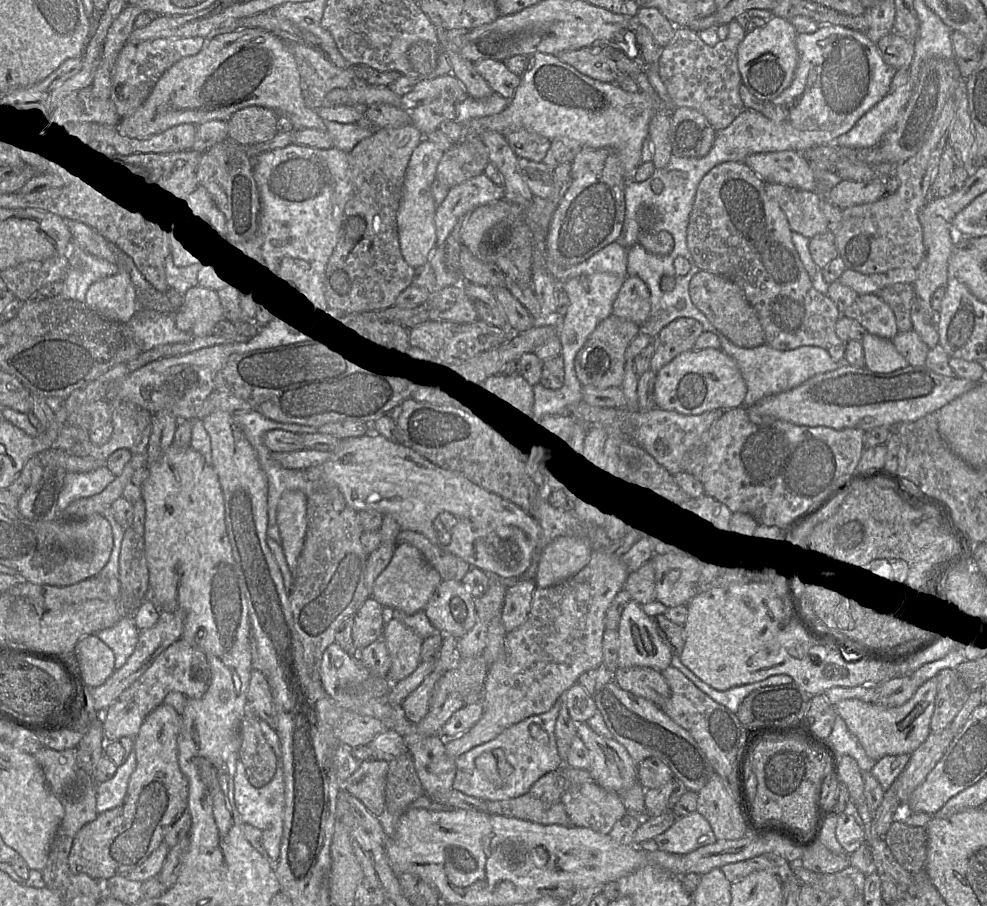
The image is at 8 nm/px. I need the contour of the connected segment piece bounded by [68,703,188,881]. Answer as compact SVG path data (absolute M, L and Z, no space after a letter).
M161 704L144 719L134 738L136 768L131 774L123 802L84 825L75 835L68 865L75 874L106 881L141 865L164 841L164 837L187 811L188 782L178 764L177 738L182 717L168 704Z

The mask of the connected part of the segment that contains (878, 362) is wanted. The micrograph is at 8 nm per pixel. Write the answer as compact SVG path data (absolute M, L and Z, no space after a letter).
M866 333L861 340L865 368L887 374L905 368L907 360L896 350L892 340Z

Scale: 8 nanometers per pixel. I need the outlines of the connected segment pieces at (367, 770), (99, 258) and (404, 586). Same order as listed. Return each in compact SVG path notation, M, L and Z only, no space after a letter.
M385 760L361 761L343 786L376 817L385 809L385 788L389 763Z
M84 223L75 224L75 234L69 249L68 272L60 294L64 300L74 300L86 304L86 293L97 281L111 277L118 272L117 261L121 250L96 230Z
M400 543L396 545L388 566L376 578L372 596L383 607L414 614L425 609L441 581L439 573L417 548L408 543Z

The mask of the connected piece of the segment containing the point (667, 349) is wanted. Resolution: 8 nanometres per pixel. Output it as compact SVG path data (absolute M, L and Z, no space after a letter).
M679 317L657 335L659 345L651 360L651 369L658 372L678 355L692 350L701 333L702 324L692 317Z

